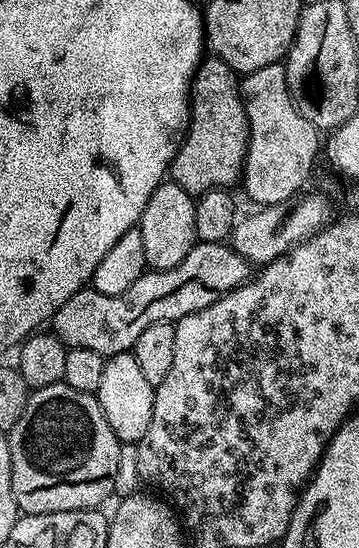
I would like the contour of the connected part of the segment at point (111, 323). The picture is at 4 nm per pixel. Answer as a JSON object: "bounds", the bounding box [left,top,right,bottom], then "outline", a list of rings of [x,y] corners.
{"bounds":[50,241,250,358],"outline":[[[201,241],[193,245],[192,250],[186,255],[186,259],[178,267],[170,267],[169,269],[157,269],[155,271],[145,271],[145,273],[138,278],[131,287],[122,294],[118,295],[102,295],[98,290],[85,287],[79,289],[62,308],[58,310],[56,316],[52,318],[50,322],[50,329],[53,334],[56,334],[64,342],[68,349],[77,349],[78,347],[86,347],[86,351],[98,351],[104,358],[113,357],[116,353],[127,353],[129,351],[135,350],[136,340],[138,335],[142,335],[142,331],[146,331],[146,327],[150,327],[154,323],[162,323],[163,321],[178,322],[182,320],[186,315],[194,315],[198,311],[202,311],[206,307],[210,307],[216,302],[220,297],[224,297],[230,291],[234,291],[238,286],[244,284],[249,280],[250,266],[248,260],[244,258],[243,255],[237,253],[235,249],[232,248],[231,244],[228,243],[206,243]]]}

